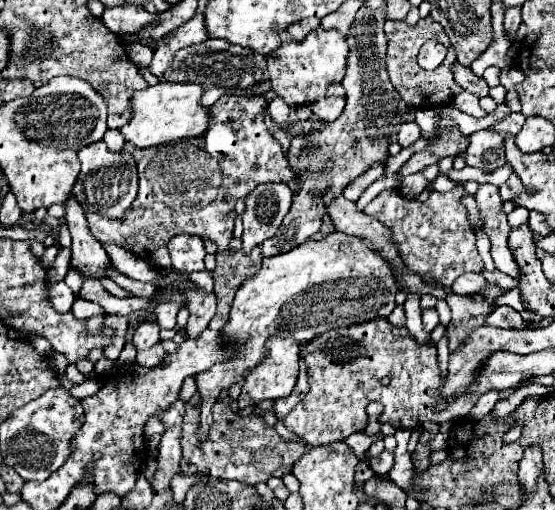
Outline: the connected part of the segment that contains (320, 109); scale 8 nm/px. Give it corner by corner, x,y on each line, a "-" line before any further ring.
335,96
321,98
321,100
317,100
317,102
311,106
311,110
313,110
313,114
315,114
317,118
329,120
329,122
331,122
331,120
337,120
337,116
341,116
343,108
345,108
345,98
335,98

